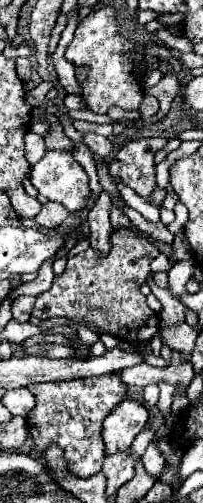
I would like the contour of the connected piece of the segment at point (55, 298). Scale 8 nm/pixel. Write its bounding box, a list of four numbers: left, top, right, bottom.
[32,231,158,343]

